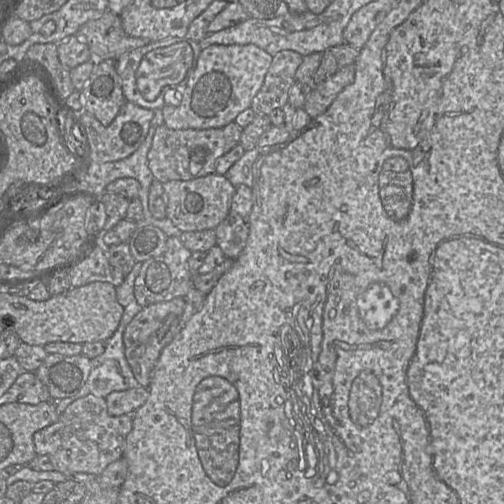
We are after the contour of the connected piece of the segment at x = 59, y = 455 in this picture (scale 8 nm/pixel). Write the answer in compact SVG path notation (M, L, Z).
M89 394L70 403L57 422L35 432L33 442L36 454L49 456L54 470L68 477L79 472L100 476L110 463L123 456L126 436L132 425L132 414L111 416L105 399Z

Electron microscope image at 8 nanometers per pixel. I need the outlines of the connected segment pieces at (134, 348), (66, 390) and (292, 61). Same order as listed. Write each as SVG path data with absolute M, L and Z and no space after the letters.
M182 297L170 301L155 303L146 307L135 315L126 326L123 333L123 343L126 360L139 384L148 388L155 364L163 348L169 344L180 331L180 317L185 308L185 300Z
M48 354L34 373L47 386L51 400L57 401L75 395L83 387L90 374L90 361L83 354Z
M292 50L278 52L265 76L263 85L253 98L251 108L256 115L269 115L289 101L289 90L296 82L296 71L303 56Z

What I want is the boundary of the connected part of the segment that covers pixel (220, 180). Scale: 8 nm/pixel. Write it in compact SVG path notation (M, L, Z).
M216 172L192 180L170 180L163 184L167 195L166 217L182 232L215 229L231 211L236 187Z

